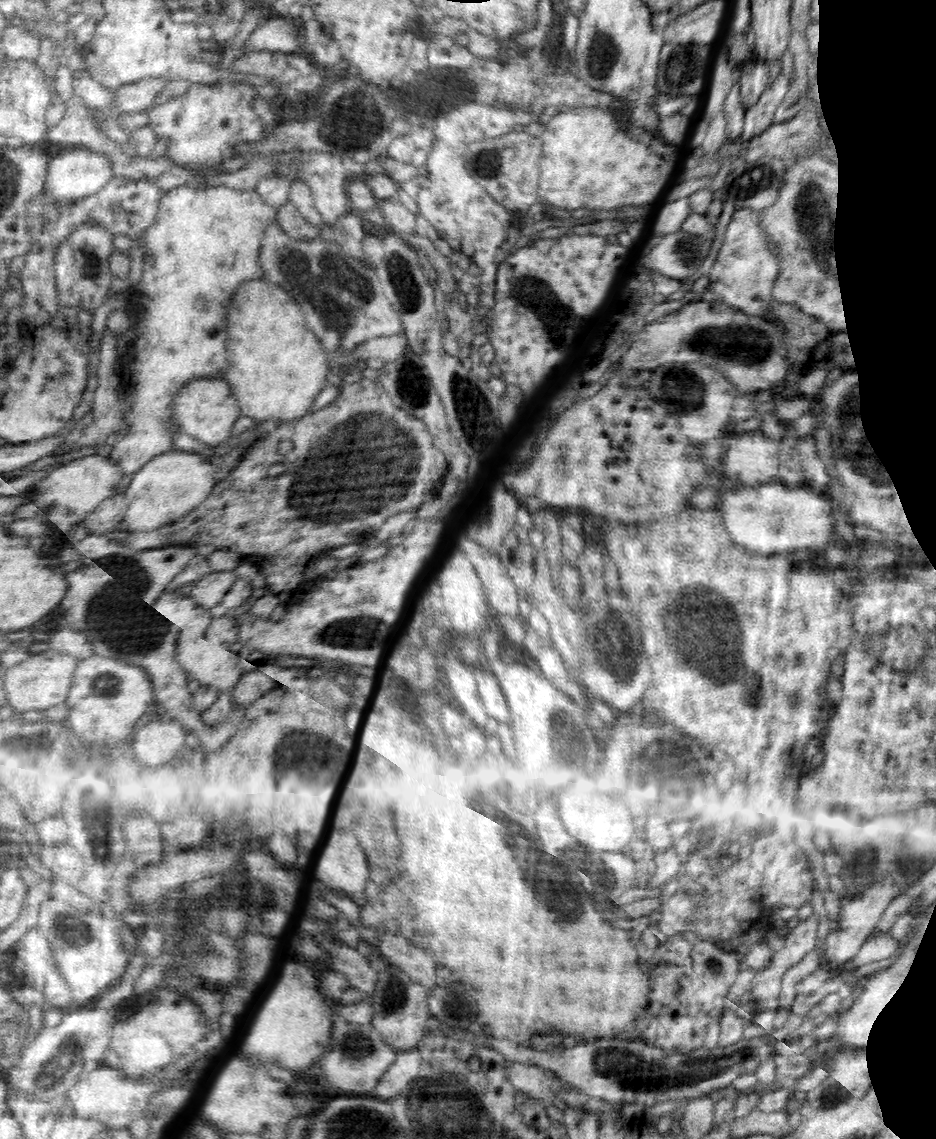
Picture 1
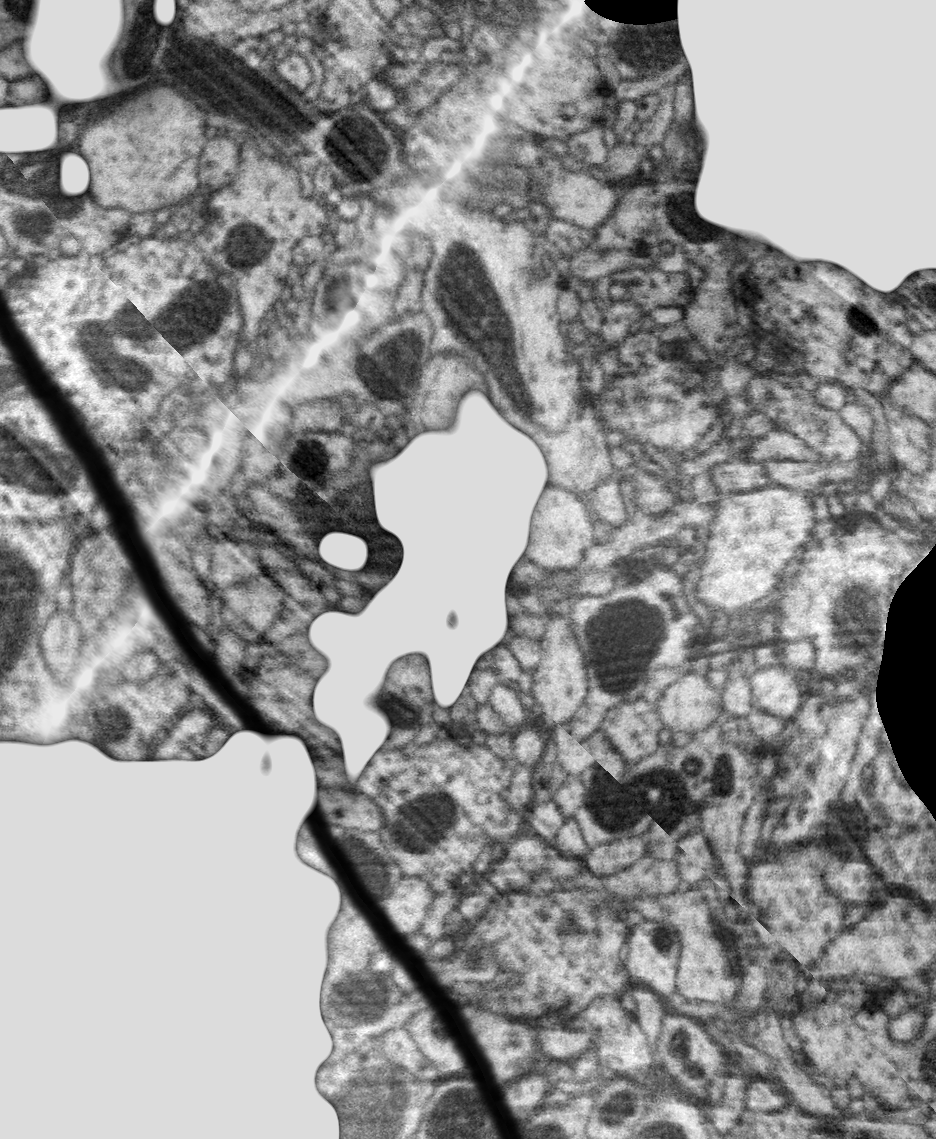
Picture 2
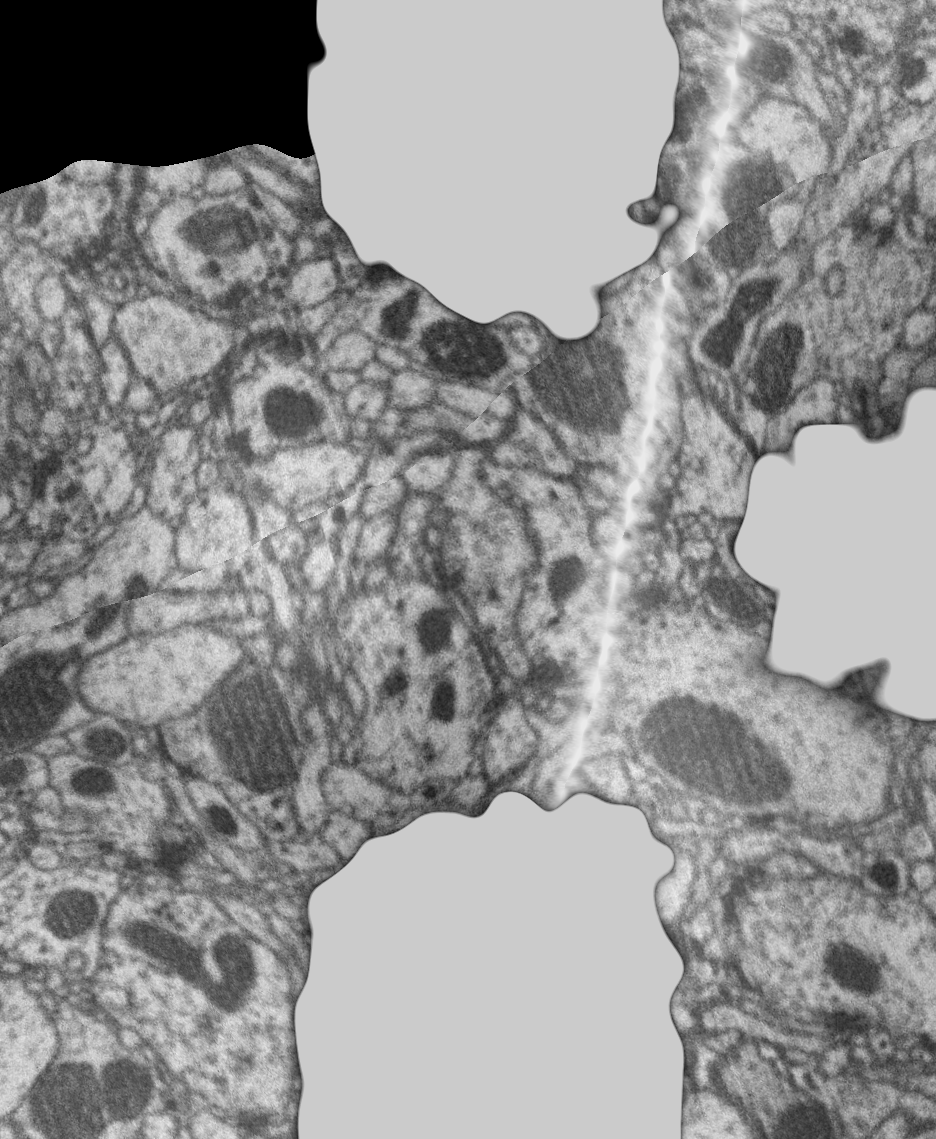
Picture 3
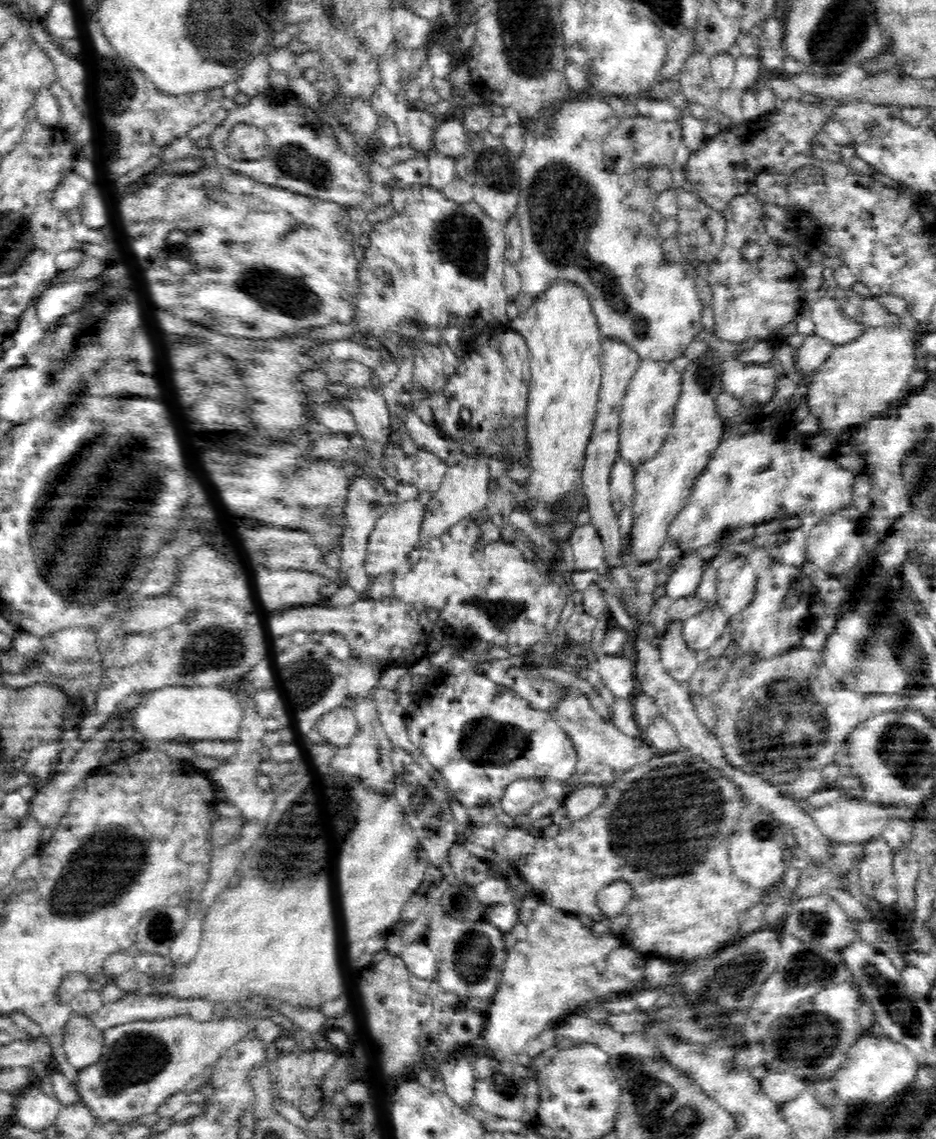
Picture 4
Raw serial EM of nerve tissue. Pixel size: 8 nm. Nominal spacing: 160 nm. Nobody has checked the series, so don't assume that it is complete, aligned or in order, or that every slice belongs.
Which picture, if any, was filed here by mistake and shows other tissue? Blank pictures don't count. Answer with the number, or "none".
none

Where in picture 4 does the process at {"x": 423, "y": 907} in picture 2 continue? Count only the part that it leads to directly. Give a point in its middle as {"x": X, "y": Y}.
{"x": 520, "y": 797}

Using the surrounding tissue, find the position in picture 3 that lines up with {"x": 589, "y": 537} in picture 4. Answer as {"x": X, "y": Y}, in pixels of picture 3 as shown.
{"x": 308, "y": 570}

